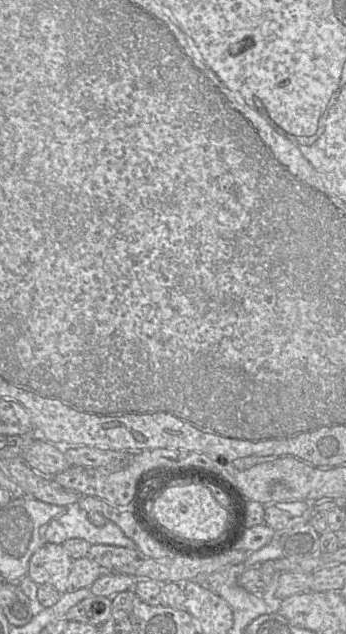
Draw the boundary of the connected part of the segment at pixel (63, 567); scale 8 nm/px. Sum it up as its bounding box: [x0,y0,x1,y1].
[27,544,76,594]

